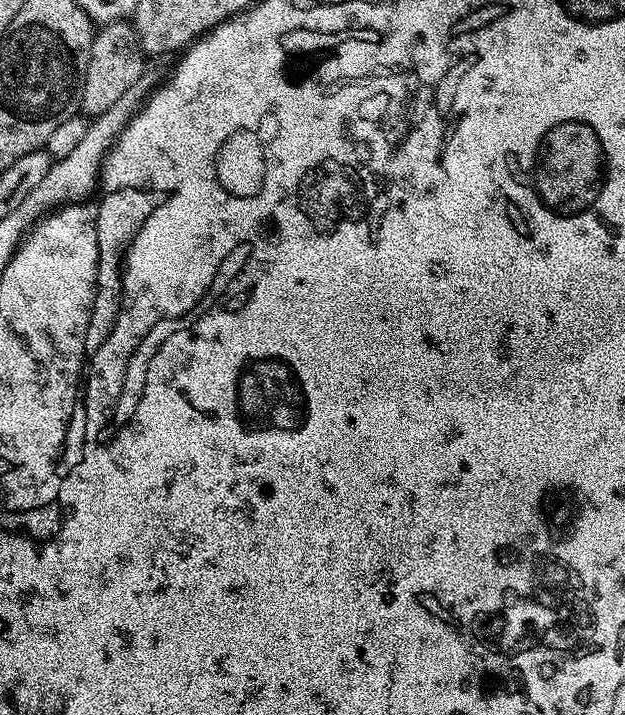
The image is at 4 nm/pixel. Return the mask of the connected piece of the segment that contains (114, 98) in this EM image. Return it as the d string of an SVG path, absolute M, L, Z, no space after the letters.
M116 20L113 24L103 25L92 41L79 111L85 117L95 118L110 110L110 106L114 106L114 102L118 102L118 98L122 98L122 94L126 94L126 90L138 82L138 78L142 78L146 71L144 60L146 61L146 53L141 48L140 39L131 23Z

